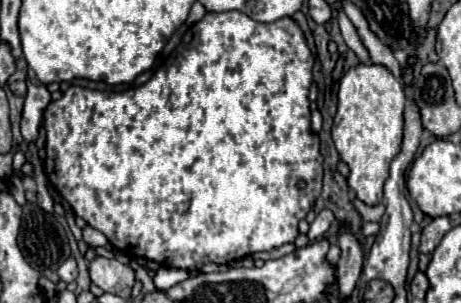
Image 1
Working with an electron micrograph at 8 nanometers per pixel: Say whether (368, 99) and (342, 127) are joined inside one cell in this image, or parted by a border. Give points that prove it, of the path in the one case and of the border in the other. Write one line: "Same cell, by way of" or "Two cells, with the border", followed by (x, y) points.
Same cell, by way of (360, 119)

